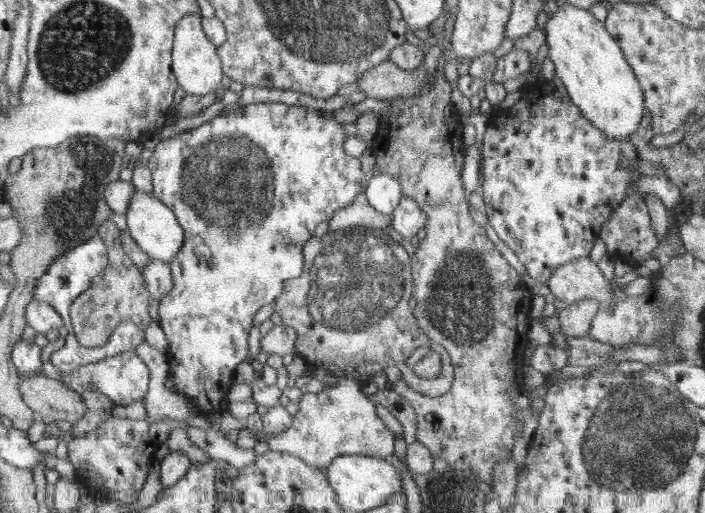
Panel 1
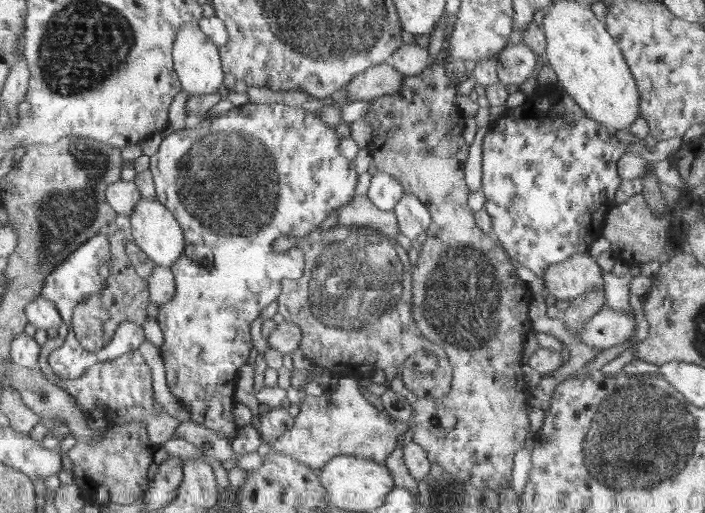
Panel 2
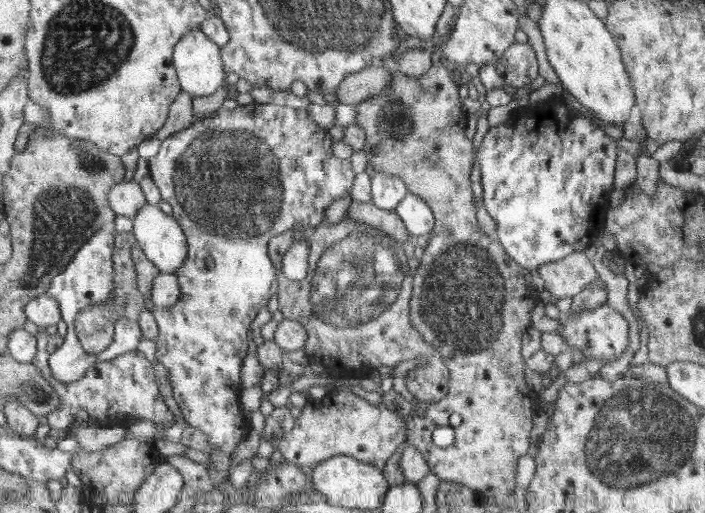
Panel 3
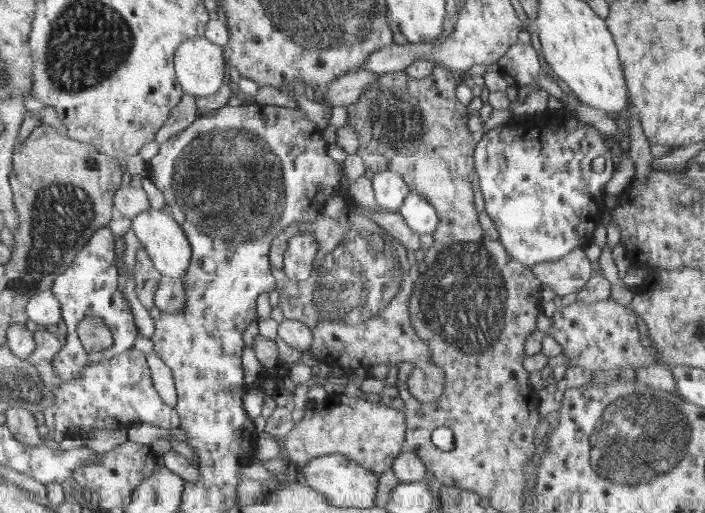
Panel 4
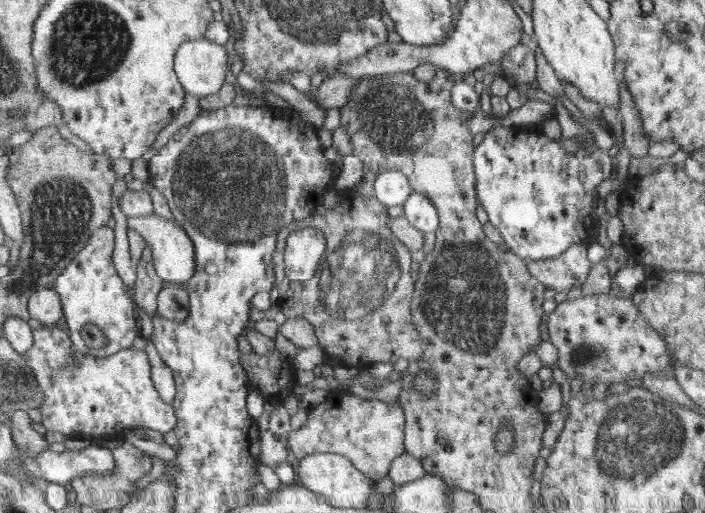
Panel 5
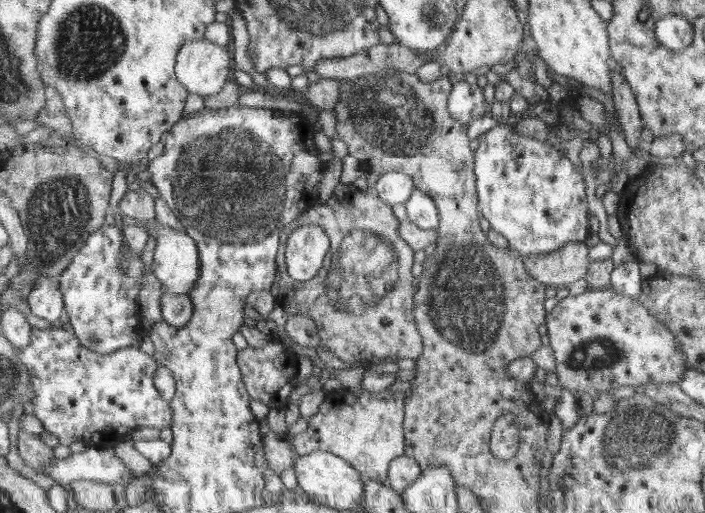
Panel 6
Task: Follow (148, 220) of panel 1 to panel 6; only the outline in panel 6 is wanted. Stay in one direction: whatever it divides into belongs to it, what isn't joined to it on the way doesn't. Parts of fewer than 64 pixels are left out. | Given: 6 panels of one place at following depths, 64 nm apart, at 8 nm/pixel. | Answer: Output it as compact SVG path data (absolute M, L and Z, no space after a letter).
M120 214L123 227L139 226L144 227L155 240L157 240L157 248L154 254L153 272L157 278L163 283L164 292L175 292L183 294L191 294L191 289L195 287L195 282L201 275L201 260L197 241L189 235L185 230L174 230L169 226L164 226L158 220L149 222L140 222L133 218Z

